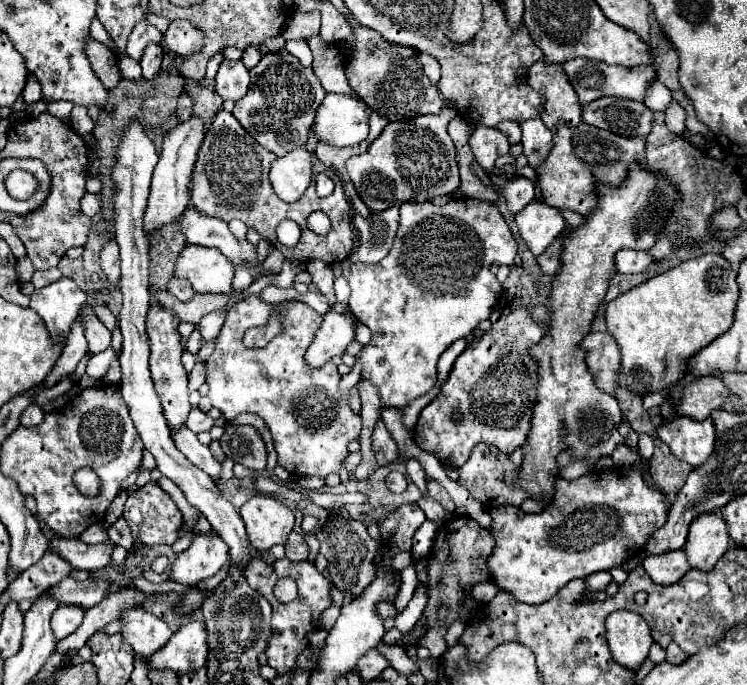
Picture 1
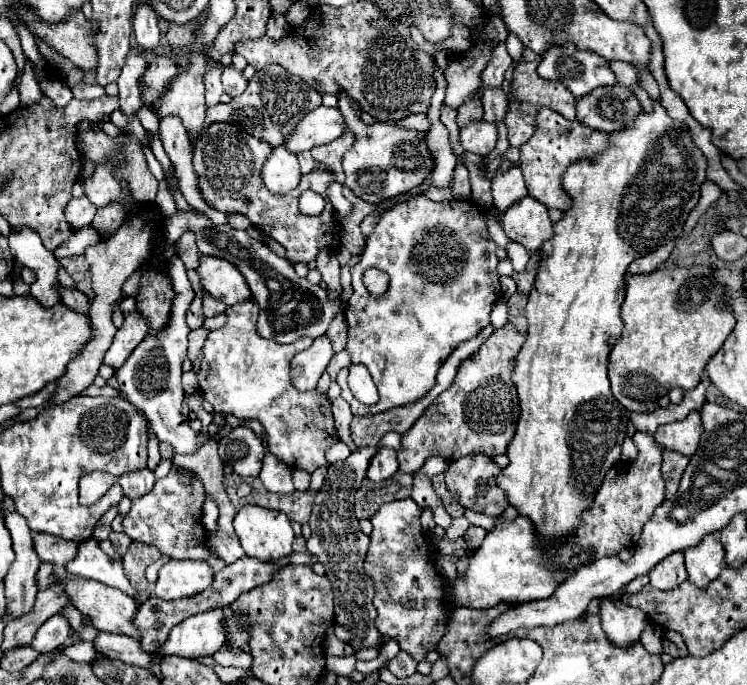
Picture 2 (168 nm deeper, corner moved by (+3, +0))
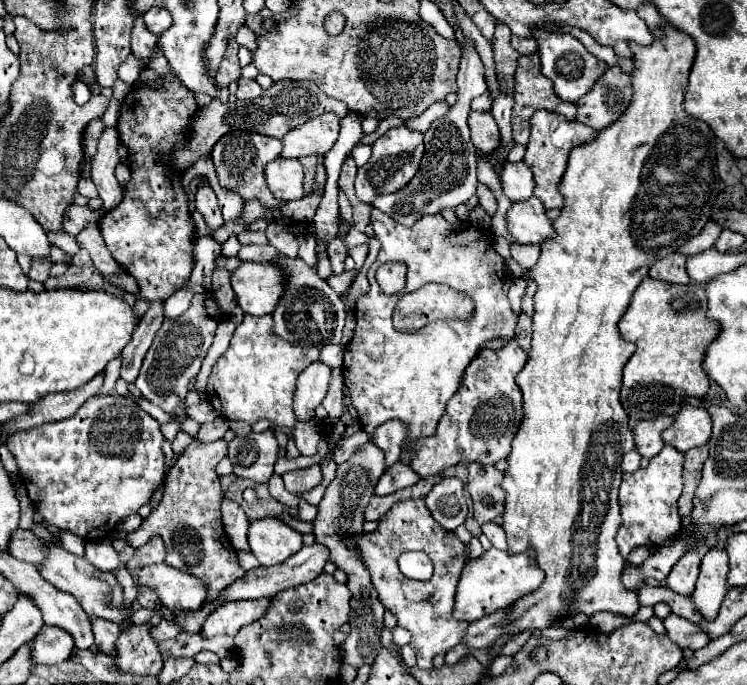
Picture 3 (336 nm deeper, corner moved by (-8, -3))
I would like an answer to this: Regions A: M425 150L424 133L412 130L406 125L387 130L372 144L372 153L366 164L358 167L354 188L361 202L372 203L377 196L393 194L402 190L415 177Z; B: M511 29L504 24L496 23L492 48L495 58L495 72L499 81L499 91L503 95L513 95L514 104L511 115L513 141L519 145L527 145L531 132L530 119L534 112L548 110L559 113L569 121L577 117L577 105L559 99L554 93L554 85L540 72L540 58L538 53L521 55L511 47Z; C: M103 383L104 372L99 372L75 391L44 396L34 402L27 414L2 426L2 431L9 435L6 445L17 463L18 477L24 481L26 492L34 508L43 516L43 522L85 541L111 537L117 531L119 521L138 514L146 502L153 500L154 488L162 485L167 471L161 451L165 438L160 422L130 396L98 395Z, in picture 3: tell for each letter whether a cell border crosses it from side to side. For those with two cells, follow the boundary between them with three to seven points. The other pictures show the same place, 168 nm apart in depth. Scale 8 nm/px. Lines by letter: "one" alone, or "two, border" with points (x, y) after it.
A: one
B: two, border (521, 55), (517, 60), (515, 69), (513, 94)
C: two, border (97, 395), (89, 397), (69, 417), (15, 431), (9, 435)

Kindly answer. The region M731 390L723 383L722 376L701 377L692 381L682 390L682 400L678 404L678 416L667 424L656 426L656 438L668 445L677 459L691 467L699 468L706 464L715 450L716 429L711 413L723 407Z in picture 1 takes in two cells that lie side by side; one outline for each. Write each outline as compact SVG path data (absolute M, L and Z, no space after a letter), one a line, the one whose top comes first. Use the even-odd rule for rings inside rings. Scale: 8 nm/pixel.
M721 375L701 377L682 390L678 416L691 417L694 421L707 420L712 412L723 407L730 395L731 390L723 383Z
M675 416L667 424L656 426L656 438L668 445L677 459L699 468L715 450L716 429L711 418L694 421L691 417Z

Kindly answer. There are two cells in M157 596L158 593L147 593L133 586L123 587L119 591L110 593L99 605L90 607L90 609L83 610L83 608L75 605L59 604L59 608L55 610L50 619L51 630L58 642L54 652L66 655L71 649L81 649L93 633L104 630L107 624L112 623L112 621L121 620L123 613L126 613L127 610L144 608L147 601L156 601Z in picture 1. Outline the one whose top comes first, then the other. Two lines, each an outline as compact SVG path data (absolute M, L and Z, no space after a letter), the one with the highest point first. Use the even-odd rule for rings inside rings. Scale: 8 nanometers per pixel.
M134 586L110 593L99 605L84 610L81 625L71 635L61 639L54 652L66 655L71 649L81 649L93 633L104 630L112 621L121 620L127 610L144 608L147 601L156 601L157 596L158 593L147 593Z
M59 604L59 608L55 610L50 619L51 630L57 642L76 631L82 623L83 616L83 608L75 605Z

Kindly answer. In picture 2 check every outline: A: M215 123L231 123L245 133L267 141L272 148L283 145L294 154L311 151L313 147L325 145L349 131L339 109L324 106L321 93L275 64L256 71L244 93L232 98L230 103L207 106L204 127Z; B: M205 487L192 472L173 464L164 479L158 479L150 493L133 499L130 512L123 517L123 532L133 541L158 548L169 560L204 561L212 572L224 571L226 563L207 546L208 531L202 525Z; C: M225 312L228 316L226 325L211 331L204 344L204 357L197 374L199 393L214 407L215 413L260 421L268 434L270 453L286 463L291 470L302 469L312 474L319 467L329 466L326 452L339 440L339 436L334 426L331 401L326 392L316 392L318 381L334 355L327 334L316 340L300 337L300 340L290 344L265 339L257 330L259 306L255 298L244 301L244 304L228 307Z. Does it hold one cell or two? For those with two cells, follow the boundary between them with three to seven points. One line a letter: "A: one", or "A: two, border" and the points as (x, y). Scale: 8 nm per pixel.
A: two, border (321, 104), (310, 110), (295, 125), (283, 139), (282, 144)
B: one
C: two, border (313, 340), (289, 362), (288, 374), (291, 383), (299, 390), (315, 390)

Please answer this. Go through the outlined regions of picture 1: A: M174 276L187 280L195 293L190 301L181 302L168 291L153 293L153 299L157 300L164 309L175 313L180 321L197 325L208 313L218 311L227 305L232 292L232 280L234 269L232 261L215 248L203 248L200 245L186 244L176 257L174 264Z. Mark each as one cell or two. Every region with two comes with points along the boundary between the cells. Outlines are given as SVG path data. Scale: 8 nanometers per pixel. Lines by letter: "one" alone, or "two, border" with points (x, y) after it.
A: two, border (195, 292), (212, 292), (229, 293)

